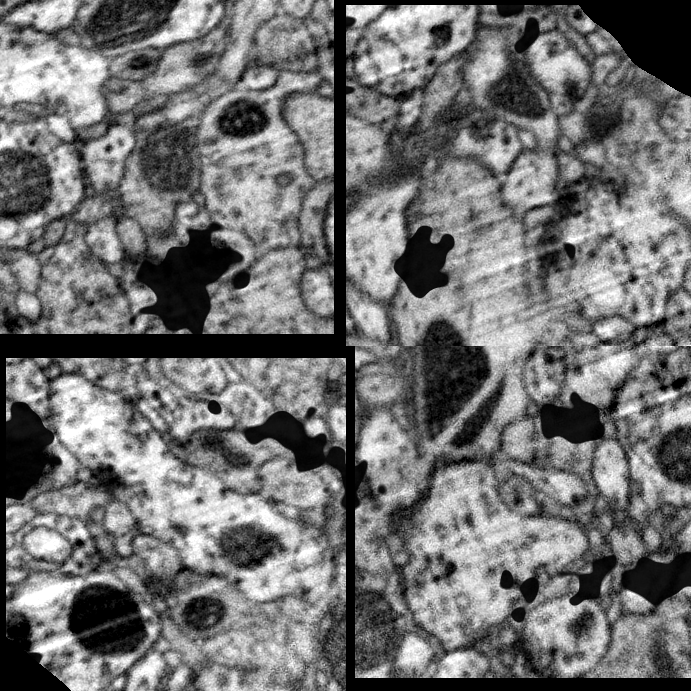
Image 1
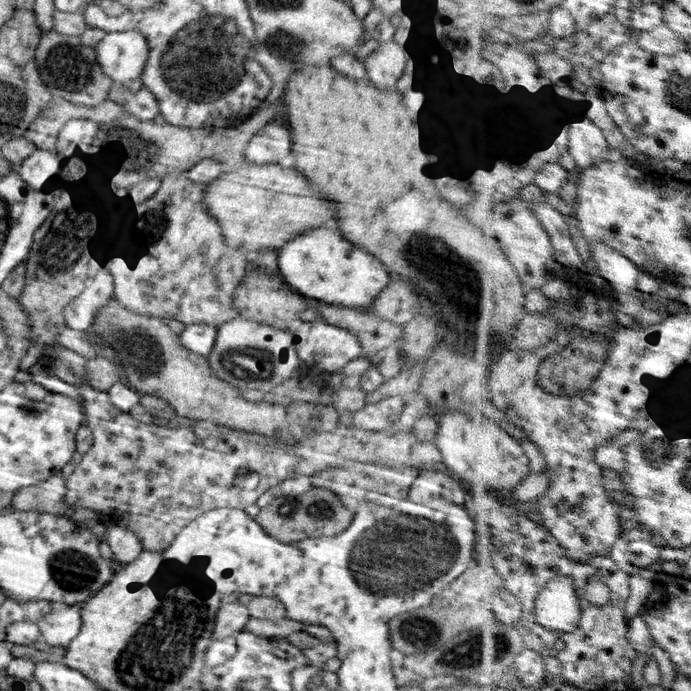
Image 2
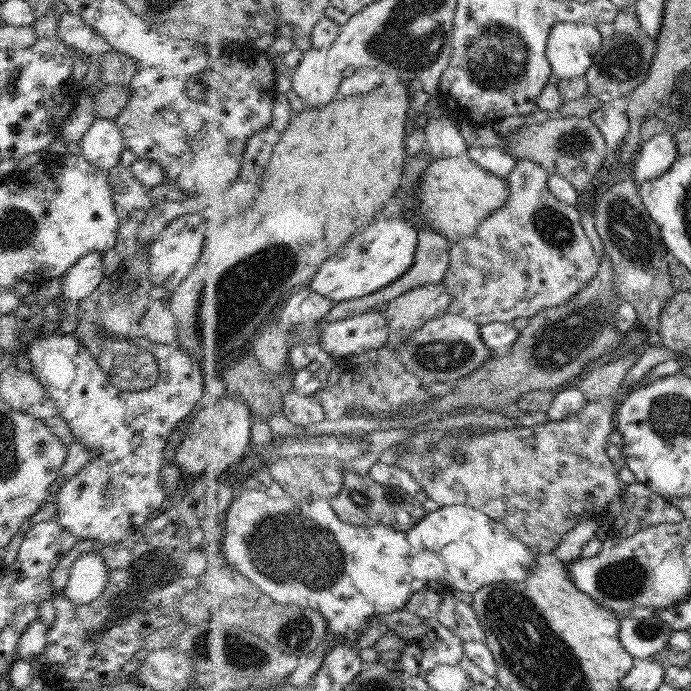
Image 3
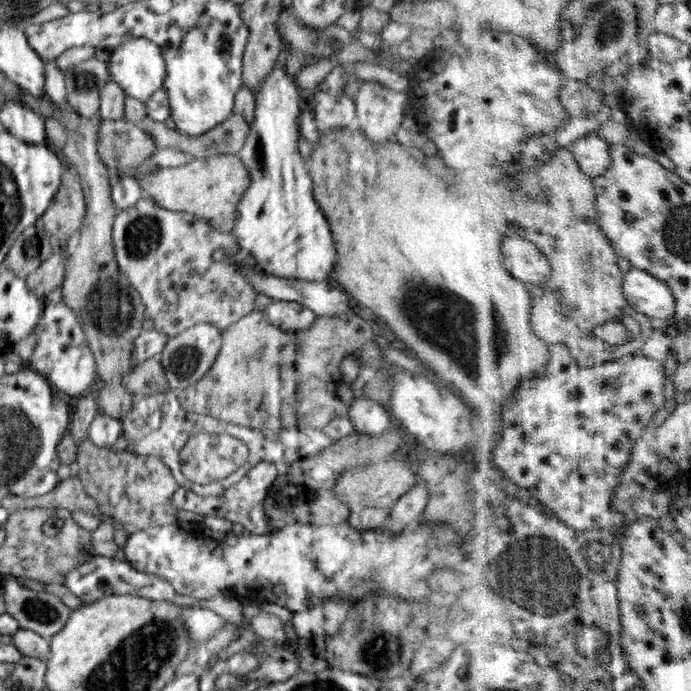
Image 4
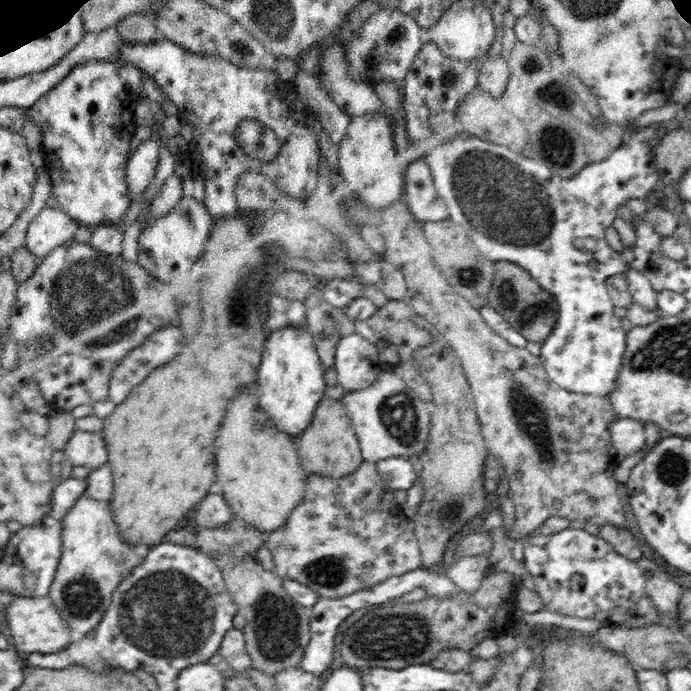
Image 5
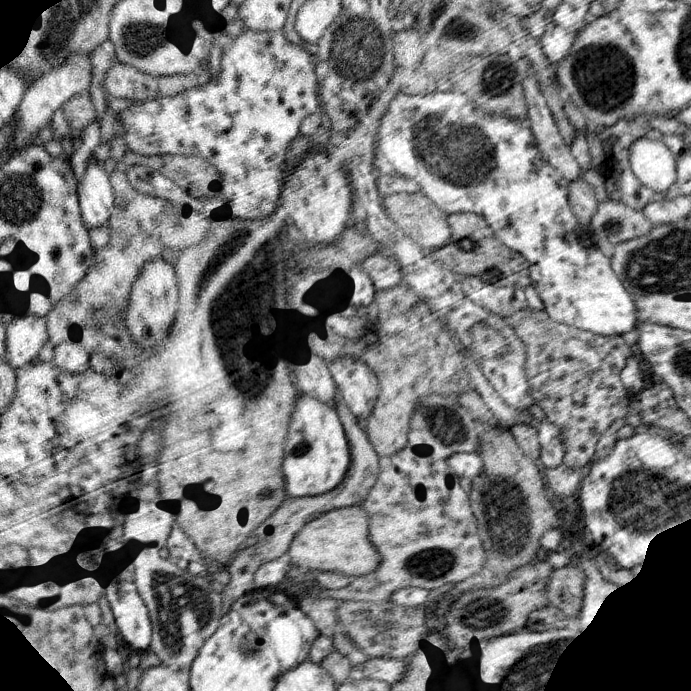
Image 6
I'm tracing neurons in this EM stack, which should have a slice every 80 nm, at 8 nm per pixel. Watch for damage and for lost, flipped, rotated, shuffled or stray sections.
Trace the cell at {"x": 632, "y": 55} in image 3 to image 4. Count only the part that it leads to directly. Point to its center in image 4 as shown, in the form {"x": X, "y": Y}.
{"x": 83, "y": 83}

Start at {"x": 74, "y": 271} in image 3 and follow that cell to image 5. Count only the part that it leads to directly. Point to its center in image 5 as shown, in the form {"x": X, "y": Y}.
{"x": 141, "y": 163}

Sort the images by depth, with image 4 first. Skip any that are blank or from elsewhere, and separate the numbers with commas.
4, 1, 6, 3, 2, 5

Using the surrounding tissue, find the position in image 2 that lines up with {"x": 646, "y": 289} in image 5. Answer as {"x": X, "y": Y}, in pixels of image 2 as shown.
{"x": 250, "y": 631}

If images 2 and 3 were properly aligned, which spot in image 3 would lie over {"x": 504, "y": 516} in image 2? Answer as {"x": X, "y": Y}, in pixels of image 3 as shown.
{"x": 187, "y": 512}

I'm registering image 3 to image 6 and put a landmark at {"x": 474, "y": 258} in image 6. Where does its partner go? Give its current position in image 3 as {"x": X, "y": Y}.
{"x": 365, "y": 489}

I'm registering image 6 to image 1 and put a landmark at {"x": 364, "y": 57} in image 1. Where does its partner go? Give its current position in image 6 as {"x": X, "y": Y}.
{"x": 303, "y": 630}

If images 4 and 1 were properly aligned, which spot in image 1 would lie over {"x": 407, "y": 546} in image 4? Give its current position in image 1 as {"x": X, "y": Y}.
{"x": 279, "y": 545}

